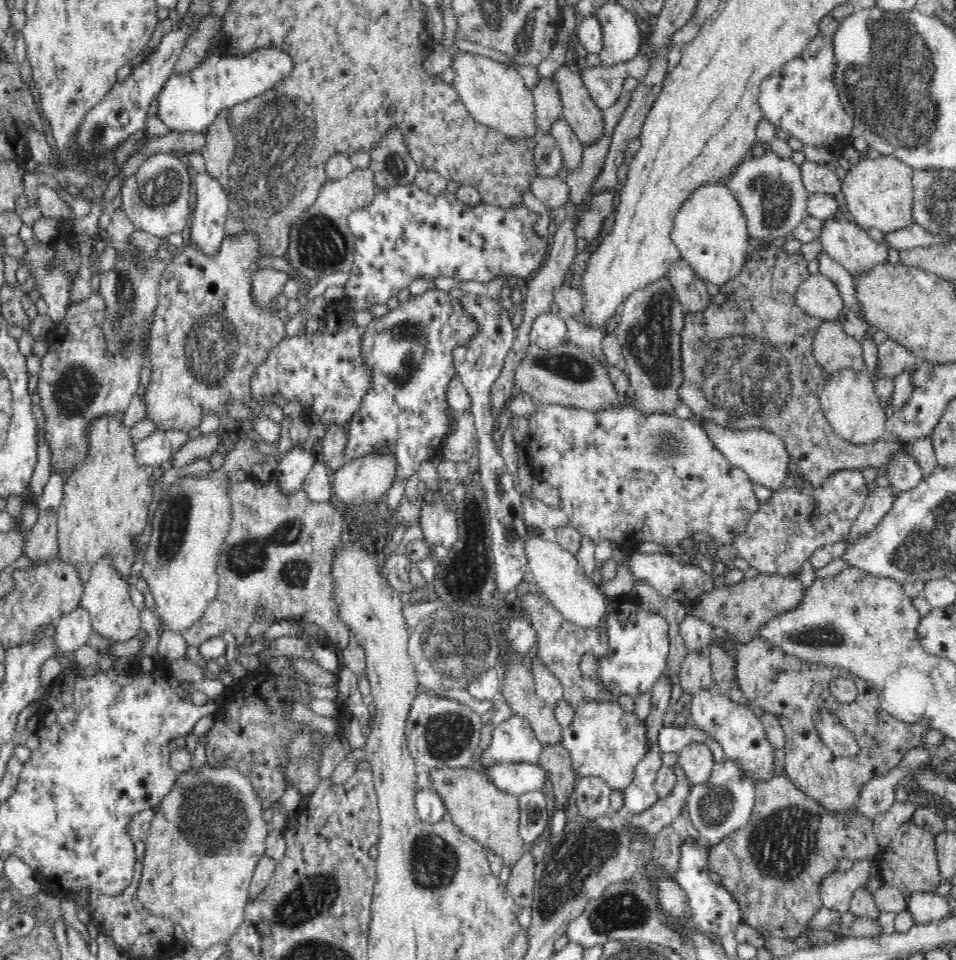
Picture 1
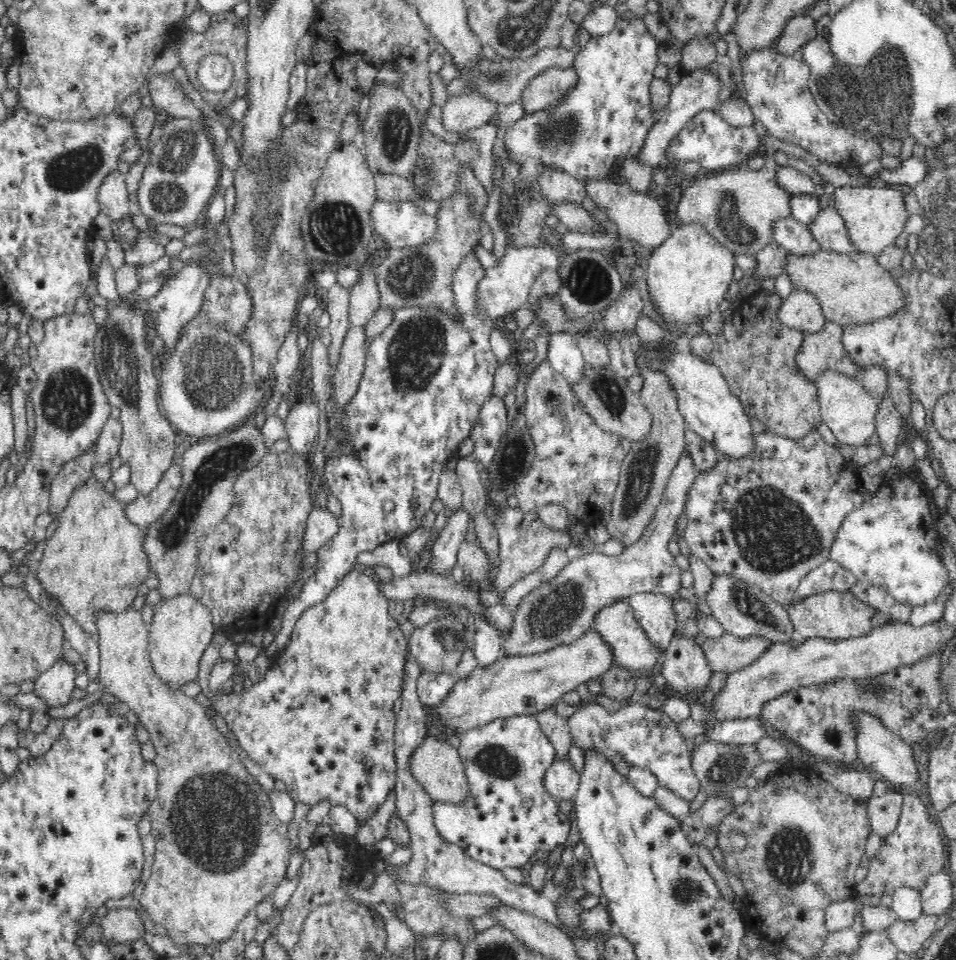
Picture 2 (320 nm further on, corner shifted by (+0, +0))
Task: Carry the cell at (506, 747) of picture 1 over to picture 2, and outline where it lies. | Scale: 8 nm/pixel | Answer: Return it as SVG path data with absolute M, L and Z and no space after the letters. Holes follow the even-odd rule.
M534 714L497 718L486 726L467 730L460 736L458 752L470 785L471 798L464 807L434 804L436 827L447 840L462 846L472 858L496 870L510 866L526 869L533 854L535 857L549 855L558 847L564 847L570 836L567 814L561 812L559 802L552 799L541 785L544 771L555 760L554 747L541 731Z

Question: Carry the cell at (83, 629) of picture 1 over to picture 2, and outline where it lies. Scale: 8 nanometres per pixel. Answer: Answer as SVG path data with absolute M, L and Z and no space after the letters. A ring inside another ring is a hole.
M60 656L50 668L35 678L34 689L38 691L36 695L44 697L49 708L57 708L70 702L67 698L74 688L74 678L77 675L74 665Z

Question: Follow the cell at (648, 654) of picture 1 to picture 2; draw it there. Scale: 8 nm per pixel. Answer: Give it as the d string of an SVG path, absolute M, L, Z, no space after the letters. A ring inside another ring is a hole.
M638 593L629 599L635 620L643 630L647 642L664 654L676 630L676 614L672 598L661 594Z

